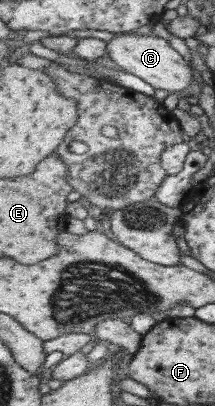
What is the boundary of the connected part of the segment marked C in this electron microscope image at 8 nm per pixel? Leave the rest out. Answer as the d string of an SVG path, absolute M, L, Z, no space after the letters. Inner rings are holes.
M136 32L119 33L107 42L107 52L113 62L154 89L166 90L168 93L180 92L186 90L194 82L188 61L184 60L184 56L178 50L174 50L170 42L164 38L136 34Z

